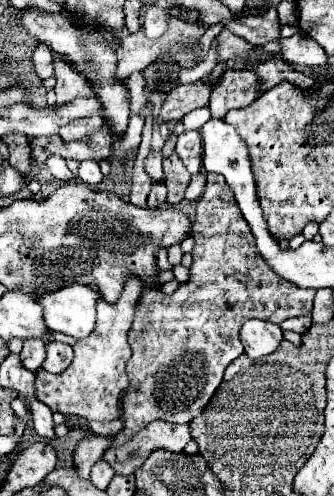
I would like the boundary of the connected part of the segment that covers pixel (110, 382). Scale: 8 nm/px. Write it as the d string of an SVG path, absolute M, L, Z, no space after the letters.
M129 272L123 284L123 292L115 304L109 304L103 298L99 298L99 304L95 308L97 310L95 332L91 332L91 336L77 340L73 344L75 358L71 366L67 366L63 374L52 374L43 369L36 374L37 398L43 400L53 412L75 414L87 420L119 418L121 414L119 400L121 400L121 394L129 386L129 380L125 374L125 364L131 356L131 348L127 344L127 332L133 322L135 304L145 288L147 288L145 280Z

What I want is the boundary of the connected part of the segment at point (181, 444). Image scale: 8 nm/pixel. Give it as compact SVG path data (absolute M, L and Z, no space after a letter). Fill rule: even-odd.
M155 420L147 428L137 432L135 438L129 440L127 444L107 450L103 460L117 474L131 476L153 450L163 448L171 452L183 452L189 440L191 440L189 424L171 424L171 422Z

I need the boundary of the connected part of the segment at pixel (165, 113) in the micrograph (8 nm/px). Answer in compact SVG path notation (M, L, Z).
M193 82L193 84L177 86L175 92L171 92L165 100L165 106L159 114L161 122L163 120L179 120L187 112L201 108L201 106L207 106L209 94L211 94L211 86L205 82Z

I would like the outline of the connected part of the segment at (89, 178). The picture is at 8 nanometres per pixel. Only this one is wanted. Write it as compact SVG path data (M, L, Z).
M85 160L79 164L79 172L77 178L81 178L85 184L97 184L103 180L103 174L99 170L99 162L95 160Z

